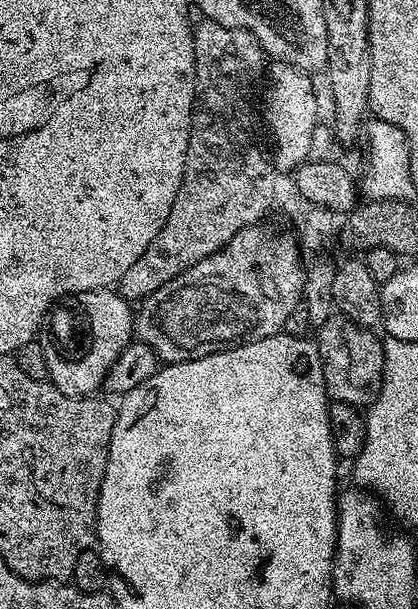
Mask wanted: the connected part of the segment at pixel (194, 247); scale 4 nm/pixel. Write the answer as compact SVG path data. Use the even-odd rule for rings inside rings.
M204 18L199 24L194 25L195 34L195 106L191 110L191 137L189 138L189 146L187 147L187 157L185 158L185 174L181 182L181 190L177 190L177 198L173 202L173 210L169 210L169 218L165 222L165 226L157 234L157 238L153 238L153 242L149 242L149 250L145 250L145 254L141 254L141 258L137 258L137 262L133 262L133 266L129 266L129 270L125 270L125 274L119 279L117 291L128 302L142 302L147 297L152 296L157 290L161 290L161 286L165 286L165 282L169 282L173 278L177 278L177 274L181 274L189 266L193 266L197 262L201 262L201 258L209 258L209 254L213 254L217 250L221 250L231 241L233 236L240 232L243 228L248 228L251 224L260 223L264 219L263 215L271 208L271 203L275 200L275 175L277 169L273 163L272 157L263 153L263 148L259 145L259 124L261 128L261 116L255 113L255 103L260 103L261 88L255 85L255 80L264 79L265 64L263 68L263 60L265 61L265 53L259 44L257 38L253 38L253 34L249 34L249 30L241 30L240 28L230 28L229 26L221 26L217 22Z

